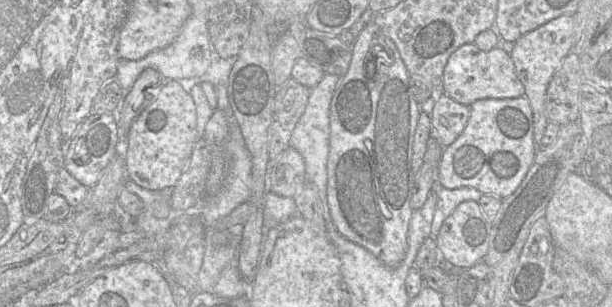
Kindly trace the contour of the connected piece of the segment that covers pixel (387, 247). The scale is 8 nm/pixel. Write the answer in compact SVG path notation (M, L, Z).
M372 20L355 39L349 68L331 101L327 200L337 231L388 266L397 266L408 247L407 233L413 214L410 200L415 183L413 140L420 112L420 104L411 93L409 73L396 45Z

